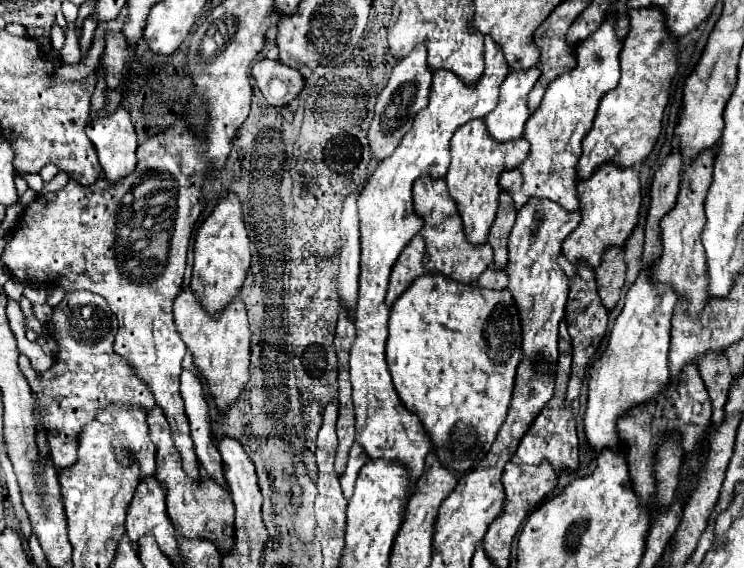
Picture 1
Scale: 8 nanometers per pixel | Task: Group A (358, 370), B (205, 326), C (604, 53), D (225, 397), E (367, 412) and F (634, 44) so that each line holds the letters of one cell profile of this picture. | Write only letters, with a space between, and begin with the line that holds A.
A E
B D
C
F

